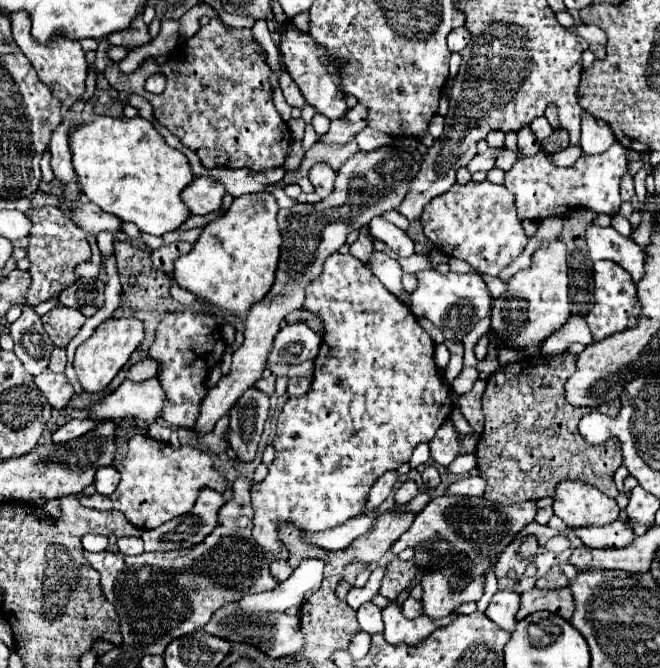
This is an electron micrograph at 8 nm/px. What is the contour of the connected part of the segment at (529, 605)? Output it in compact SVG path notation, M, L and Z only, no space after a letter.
M569 587L563 589L531 589L521 593L521 609L517 613L517 619L525 619L527 615L535 611L551 611L561 615L563 619L571 619L575 609L573 593L569 593Z

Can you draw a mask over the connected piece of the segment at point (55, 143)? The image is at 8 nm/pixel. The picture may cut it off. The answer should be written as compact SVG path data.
M65 117L61 125L53 131L51 137L51 171L57 181L61 181L63 187L71 185L77 181L77 173L71 165L71 149L69 149L69 131L73 127L73 121Z

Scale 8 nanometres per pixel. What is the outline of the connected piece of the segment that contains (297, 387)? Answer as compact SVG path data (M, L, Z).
M291 379L289 381L289 389L287 389L287 395L289 397L301 397L307 393L307 389L311 387L311 379Z

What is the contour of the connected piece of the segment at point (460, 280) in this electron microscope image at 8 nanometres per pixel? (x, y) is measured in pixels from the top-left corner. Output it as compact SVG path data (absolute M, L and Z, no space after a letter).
M437 269L431 271L419 271L417 273L419 287L411 295L411 311L415 317L429 317L429 321L439 327L445 335L445 339L461 341L483 317L491 311L491 293L483 281L483 277L473 273L439 273Z

